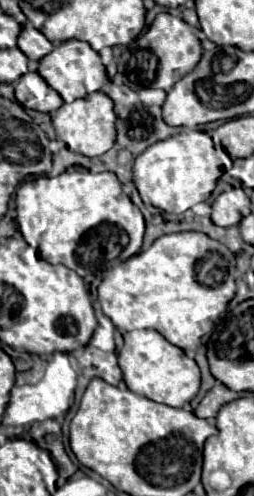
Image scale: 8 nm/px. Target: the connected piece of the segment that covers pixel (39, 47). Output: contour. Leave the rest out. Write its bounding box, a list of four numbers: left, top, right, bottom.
[17,23,53,61]

